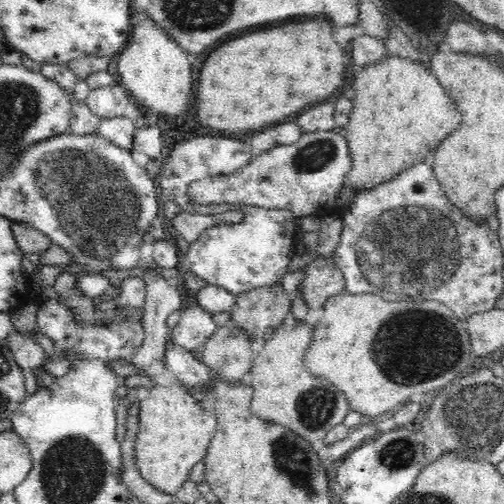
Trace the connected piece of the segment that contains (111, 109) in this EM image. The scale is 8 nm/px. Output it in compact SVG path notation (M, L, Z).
M116 83L91 90L85 102L90 111L100 119L124 117L129 103L125 89Z

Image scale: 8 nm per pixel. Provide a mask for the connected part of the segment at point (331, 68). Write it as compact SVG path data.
M328 18L284 24L272 30L254 32L216 48L202 66L196 108L198 122L214 130L258 130L284 116L325 102L344 82L344 50L332 38Z

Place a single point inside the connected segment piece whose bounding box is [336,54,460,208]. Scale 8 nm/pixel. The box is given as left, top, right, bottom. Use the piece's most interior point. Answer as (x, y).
(399, 110)

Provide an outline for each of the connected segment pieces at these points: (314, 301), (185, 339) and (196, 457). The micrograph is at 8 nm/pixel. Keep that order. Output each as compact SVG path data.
M316 257L306 267L301 283L303 299L309 308L322 309L331 297L345 292L343 272L334 258Z
M199 304L181 311L181 319L169 333L169 341L189 351L200 349L218 328L212 314Z
M184 383L172 386L155 385L144 392L139 404L139 429L135 444L135 464L146 482L162 493L174 494L187 481L188 474L205 458L210 440L216 432L217 421L208 415L207 408L186 390Z

